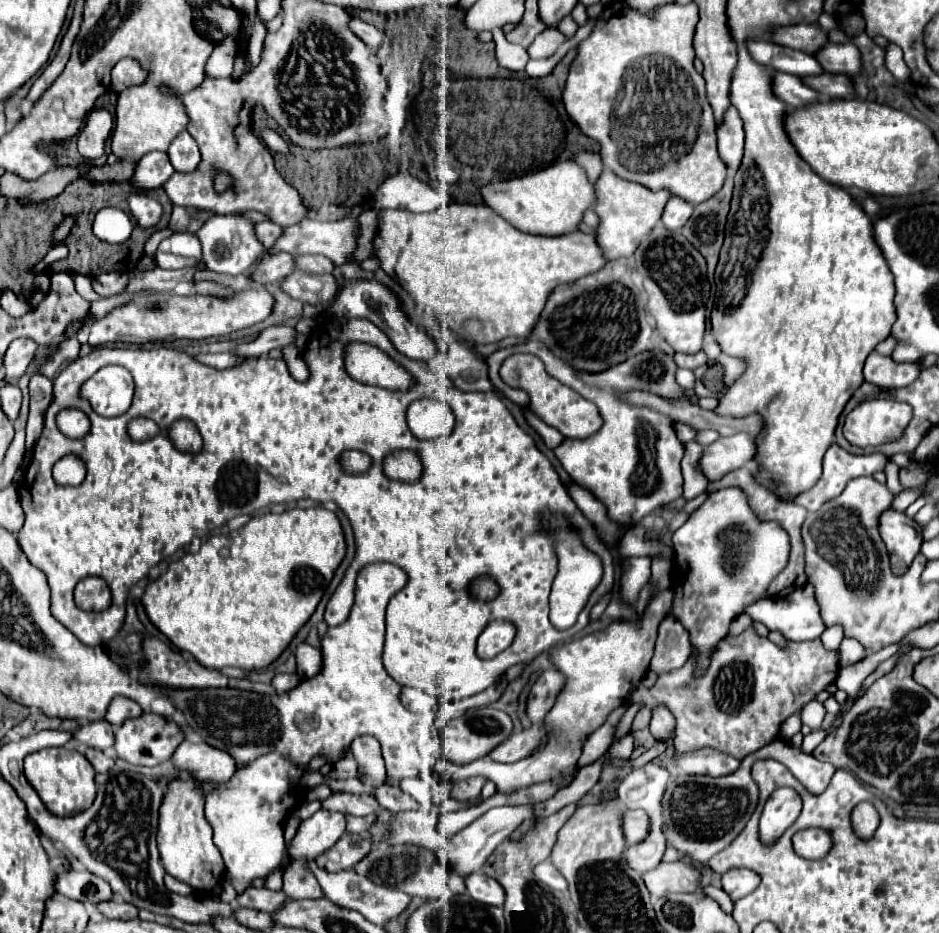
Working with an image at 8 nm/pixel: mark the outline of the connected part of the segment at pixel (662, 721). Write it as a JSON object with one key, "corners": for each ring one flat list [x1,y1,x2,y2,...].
{"corners":[[659,704,657,708,653,706,653,710,651,710,651,734,657,740,667,740,673,728,675,728,675,720,673,720,673,714,669,712,669,708,665,704]]}

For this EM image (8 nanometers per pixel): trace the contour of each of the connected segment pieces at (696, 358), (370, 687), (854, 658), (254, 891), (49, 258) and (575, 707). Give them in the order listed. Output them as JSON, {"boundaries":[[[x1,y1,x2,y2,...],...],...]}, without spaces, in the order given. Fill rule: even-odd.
{"boundaries":[[[699,350,697,354,675,354,675,364,679,368,689,368,691,370,691,368,697,368,705,362,707,362,707,356,705,356,703,350]],[[367,564,367,566,359,572,359,576,357,576,355,604,353,604,353,608,351,608,351,612,349,612,349,618,347,618,343,624,335,626,335,628,329,628,329,630,325,632,323,640,321,640,321,652,323,652,323,668,321,668,321,672,319,672,317,676,313,676,311,680,303,680,297,688,293,688,293,690,289,690,289,692,283,692,283,694,257,694,257,692,231,690,231,688,205,688,205,690,189,690,189,692,171,690,171,692,165,692,165,694,177,704,177,710,181,710,181,712,185,714,187,724,189,724,189,726,191,726,201,738,205,738,207,744,211,744,211,746,215,746,215,748,219,748,219,750,229,752,229,754,237,760,237,766,239,766,239,764,245,764,245,762,249,762,249,760,255,760,257,756,261,756,261,754,265,754,265,752,273,752,273,750,283,752,285,756,289,756,293,762,297,762,297,764,301,764,301,766,307,766,309,760,311,760,313,756,317,756,317,754,323,754,323,756,327,756,331,762,335,762,335,760,341,756,343,748,349,746,351,740,353,740,355,736,361,736,361,734,373,734,373,736,381,742,381,750,383,750,383,758,385,758,385,766,387,766,387,774,389,774,389,778,403,778,403,776,409,776,409,774,411,774,411,768,415,770,417,764,419,764,419,754,417,754,417,750,415,750,413,744,416,745,416,741,419,741,418,739,420,738,420,735,434,735,434,725,436,725,435,723,437,721,437,724,439,725,439,719,450,719,450,724,446,726,449,728,451,726,451,719,453,722,453,720,465,716,465,714,469,712,469,709,466,709,465,705,462,704,462,702,464,702,463,700,449,702,441,699,438,700,436,697,431,697,429,699,427,697,427,710,423,710,423,712,420,712,419,714,411,712,411,710,407,710,407,708,403,706,400,700,401,685,395,682,395,680,385,672,383,662,381,662,383,640,385,640,385,608,387,608,391,596,393,596,397,590,401,590,401,588,405,586,405,582,407,582,407,574,405,574,399,566,395,566,395,564]],[[843,638,841,642,841,666,855,664,863,656,863,646,853,638]],[[249,886,245,892,237,894,237,902,245,908,253,908,253,910,261,910,261,912,273,912,273,908,277,908,277,904,285,902,285,894,273,892,265,886,263,888]],[[57,244,56,247,52,248,47,253,43,260,39,261,35,270,45,270,49,263,61,260,61,258,65,258,65,256,67,256,67,246,65,246,65,244,63,244,63,246,61,246,61,244]],[[669,588,654,597,645,608,644,615,636,622,611,622,607,628,593,634,593,640,577,640,549,650,549,660,565,676,565,684,557,694,553,708,545,716,545,728,549,734,537,748,537,752,513,764,493,762,491,756,479,758,477,762,465,766,451,764,451,780,463,780,481,774,493,780,499,792,509,792,573,772,587,736,595,732,615,708,627,702,631,690,647,674,649,662,653,658,657,626,661,618,671,610,671,604,673,591]]]}

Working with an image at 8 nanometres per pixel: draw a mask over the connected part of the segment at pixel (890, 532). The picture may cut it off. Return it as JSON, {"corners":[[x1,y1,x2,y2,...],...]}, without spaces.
{"corners":[[889,508,881,512,877,530,887,546,893,574,901,576,909,568,913,558,919,554,919,546,923,542,921,526,917,526,903,512]]}

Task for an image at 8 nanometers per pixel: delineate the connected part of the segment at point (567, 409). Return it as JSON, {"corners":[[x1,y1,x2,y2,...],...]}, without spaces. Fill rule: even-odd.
{"corners":[[515,354,501,368,501,372,505,372,503,378,509,386,521,388,531,396,529,408,544,422,546,421,548,425,556,428,564,437,574,439,591,436,593,432,597,432,597,428,601,428,601,416,599,416,597,406,593,402,583,400,577,392,573,392,571,388,567,388,561,382,557,382,555,378,551,378,547,372,545,374,535,374,533,370,545,372,543,362,537,356,531,356,531,354]]}

